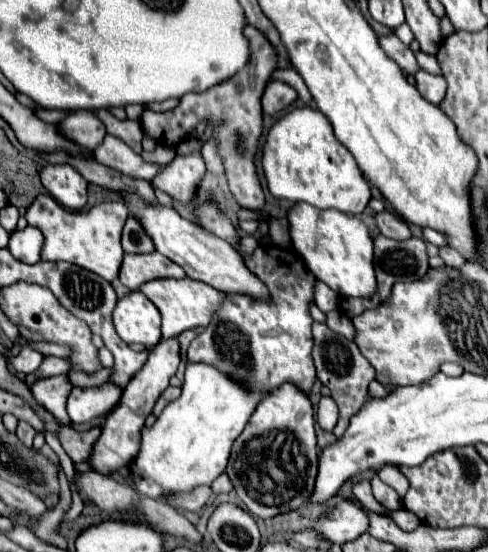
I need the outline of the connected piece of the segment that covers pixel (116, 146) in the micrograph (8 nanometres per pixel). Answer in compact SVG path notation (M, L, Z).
M106 136L104 142L94 150L94 158L108 166L114 168L130 178L144 178L152 180L161 170L161 165L144 162L140 154L136 154L126 142L122 142L116 136Z

